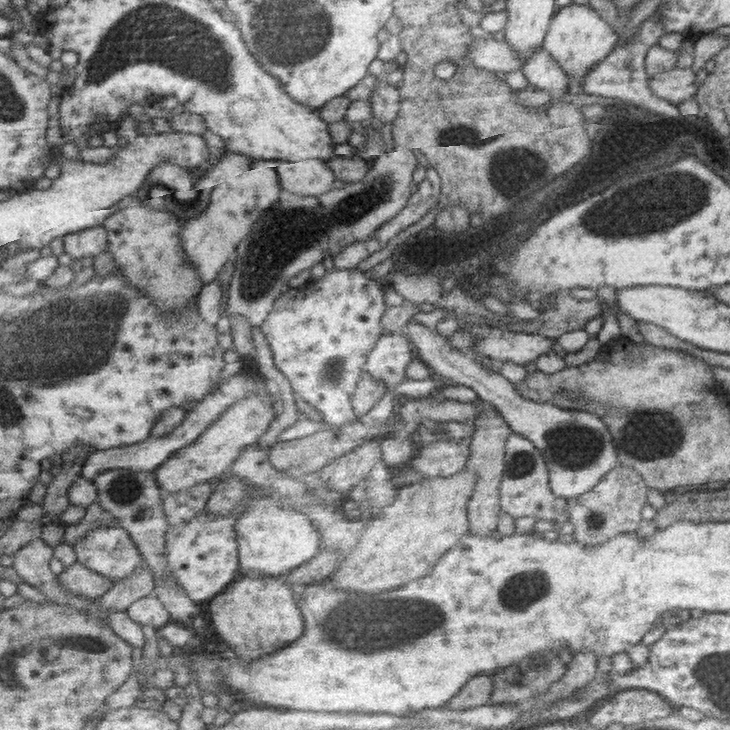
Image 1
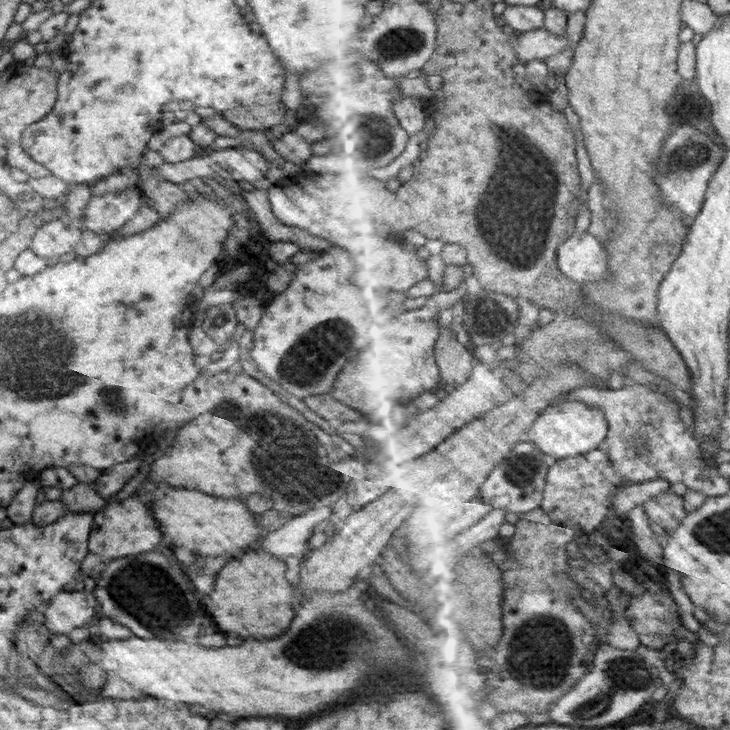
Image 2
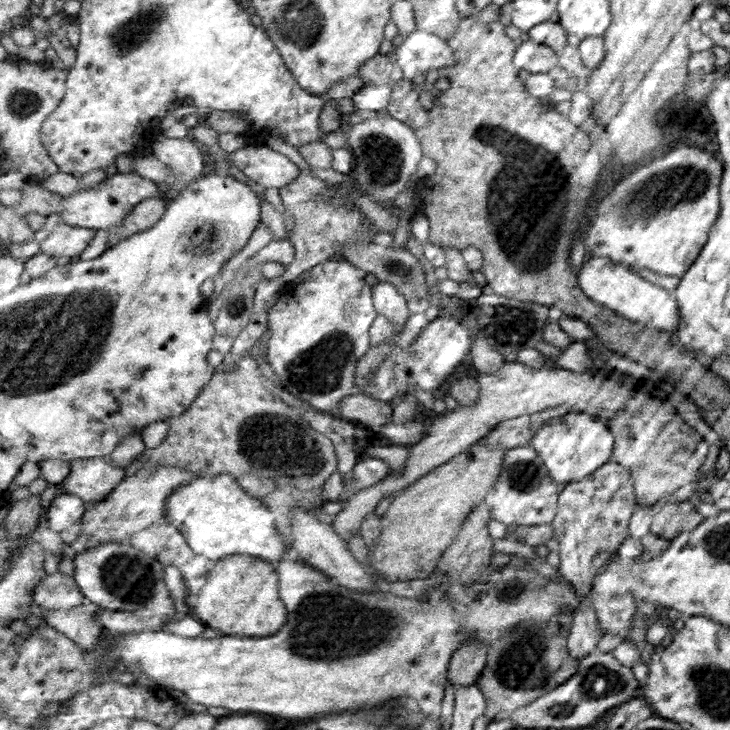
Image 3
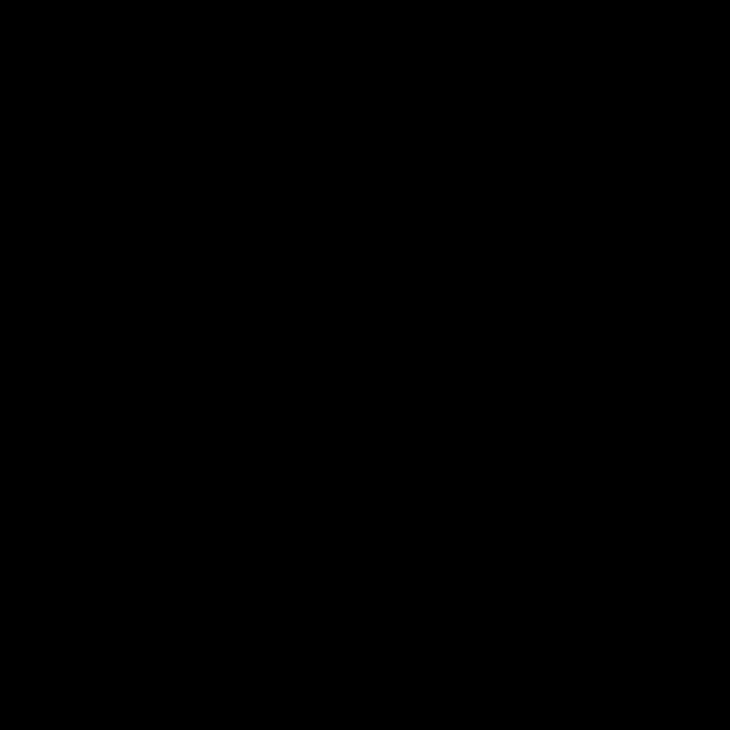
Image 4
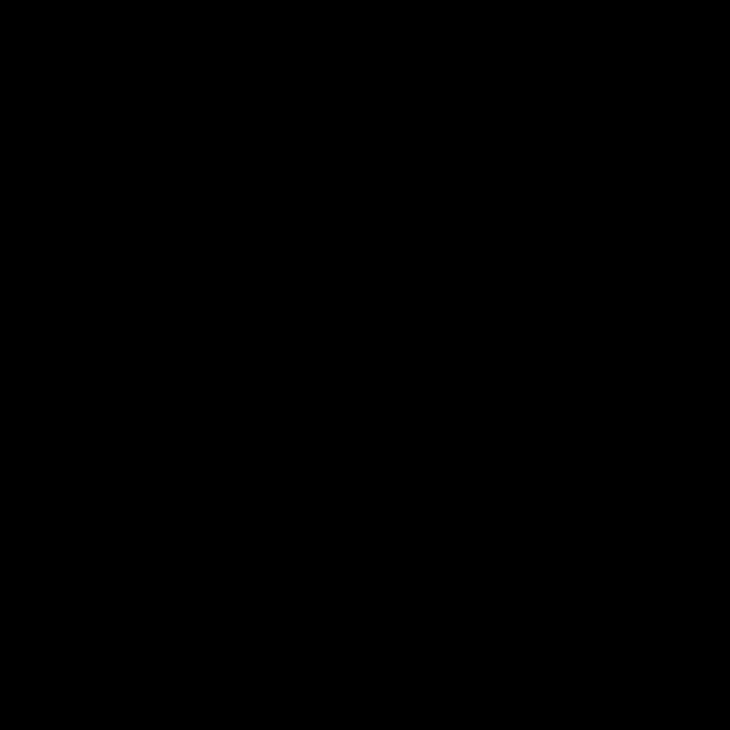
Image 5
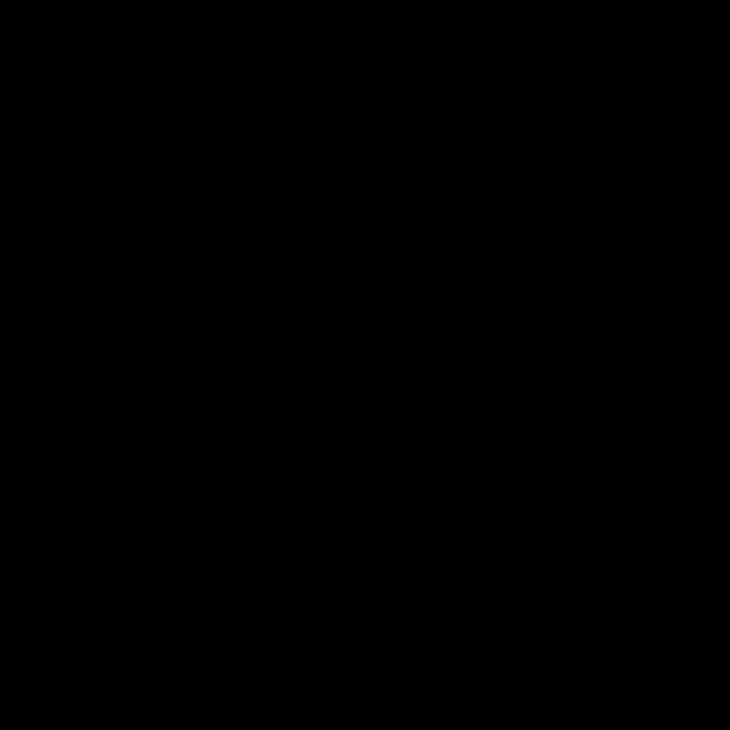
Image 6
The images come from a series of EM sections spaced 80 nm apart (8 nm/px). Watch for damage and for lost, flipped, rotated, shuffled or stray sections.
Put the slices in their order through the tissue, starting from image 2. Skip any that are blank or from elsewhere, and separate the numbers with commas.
2, 3, 1

